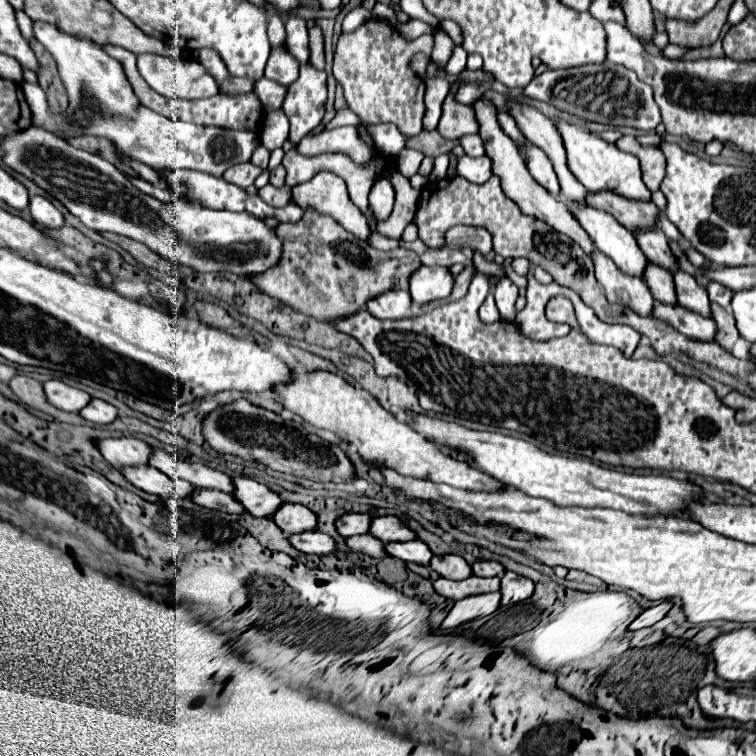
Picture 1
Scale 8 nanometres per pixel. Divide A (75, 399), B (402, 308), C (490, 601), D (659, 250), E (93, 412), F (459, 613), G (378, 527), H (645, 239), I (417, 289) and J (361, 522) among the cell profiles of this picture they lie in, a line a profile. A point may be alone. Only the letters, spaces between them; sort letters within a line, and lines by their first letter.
A
B
C F
D H
E
G
I
J

